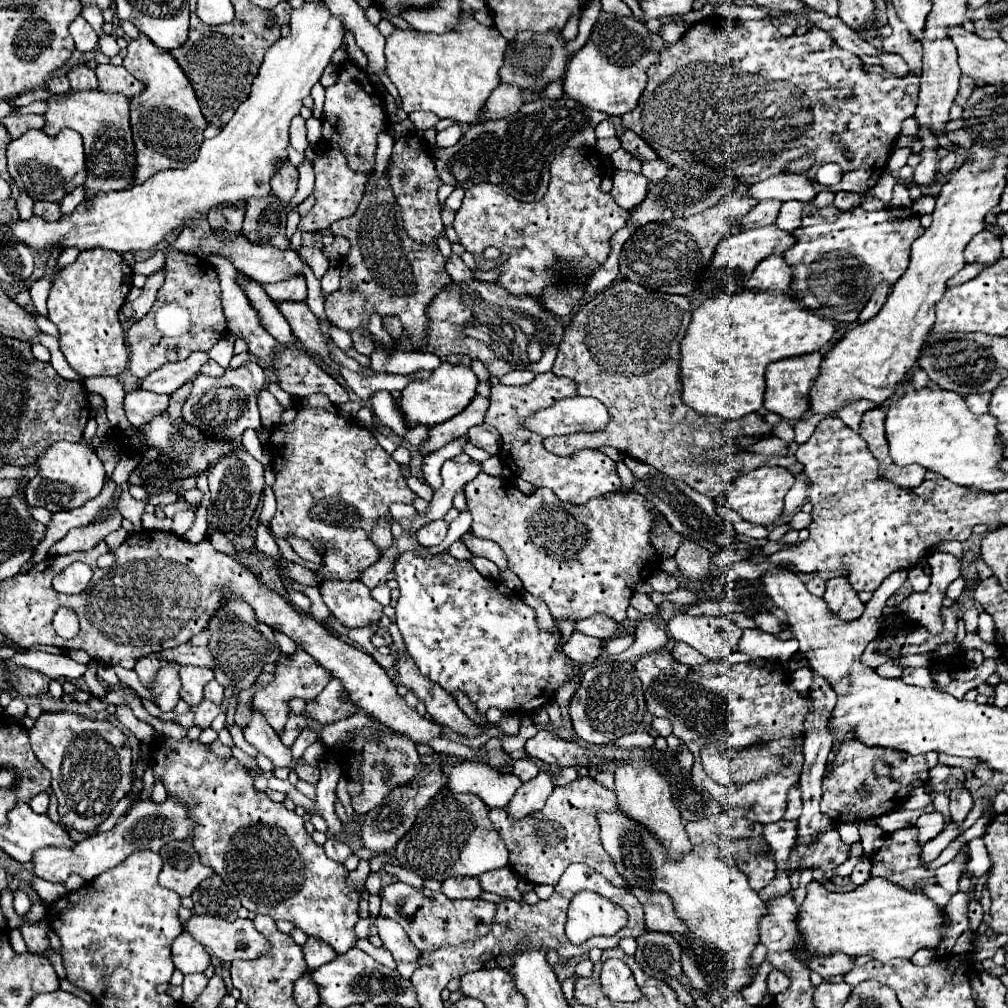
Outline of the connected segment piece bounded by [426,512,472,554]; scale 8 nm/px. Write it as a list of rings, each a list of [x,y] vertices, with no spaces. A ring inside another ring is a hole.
[[[461,512],[459,517],[450,523],[446,539],[439,546],[426,548],[426,550],[428,550],[428,552],[436,552],[436,554],[438,554],[438,552],[444,552],[456,540],[459,540],[463,534],[471,530],[471,524],[471,514],[469,512]]]

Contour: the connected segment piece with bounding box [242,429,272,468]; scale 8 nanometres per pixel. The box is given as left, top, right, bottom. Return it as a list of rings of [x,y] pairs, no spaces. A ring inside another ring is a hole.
[[[246,429],[242,435],[242,445],[245,450],[258,460],[264,468],[271,466],[272,457],[264,451],[263,445],[254,429]]]

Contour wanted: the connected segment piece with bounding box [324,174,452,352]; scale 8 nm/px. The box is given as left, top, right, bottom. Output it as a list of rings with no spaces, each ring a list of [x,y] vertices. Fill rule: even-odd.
[[[388,174],[374,182],[376,190],[366,190],[356,214],[352,218],[344,218],[330,226],[334,236],[344,236],[350,242],[350,252],[338,260],[342,288],[328,294],[324,302],[324,310],[328,320],[346,330],[362,330],[364,336],[372,336],[368,332],[368,318],[372,312],[380,316],[400,316],[404,326],[404,336],[410,336],[398,344],[402,352],[414,352],[416,346],[422,346],[428,332],[428,316],[426,306],[430,300],[452,282],[446,274],[444,258],[436,246],[428,250],[428,246],[420,246],[420,242],[412,242],[408,232],[404,230],[400,206],[392,194]],[[356,282],[356,292],[350,292],[348,286]]]

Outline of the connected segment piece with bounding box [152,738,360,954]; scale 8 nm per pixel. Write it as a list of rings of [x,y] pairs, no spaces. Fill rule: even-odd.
[[[166,738],[166,740],[154,750],[152,768],[154,768],[154,776],[156,776],[158,780],[162,780],[162,784],[166,786],[166,790],[168,790],[170,794],[174,794],[174,796],[178,796],[180,800],[184,800],[186,804],[190,804],[190,814],[192,814],[192,818],[196,820],[192,844],[194,844],[196,852],[200,854],[200,862],[202,862],[204,866],[210,866],[210,868],[224,880],[224,884],[228,886],[228,890],[230,890],[234,896],[240,898],[240,902],[242,902],[242,906],[244,906],[246,910],[250,910],[250,912],[254,912],[254,914],[268,914],[268,916],[272,916],[274,920],[280,920],[280,918],[282,918],[282,920],[288,920],[288,922],[292,922],[296,928],[302,928],[308,936],[316,936],[316,938],[324,940],[326,944],[330,944],[330,946],[334,948],[336,954],[346,954],[348,948],[354,948],[354,944],[356,944],[356,940],[358,940],[358,936],[354,934],[354,926],[356,926],[356,922],[358,922],[358,900],[360,900],[360,894],[358,894],[354,888],[350,888],[350,886],[346,884],[346,874],[348,874],[348,870],[346,870],[342,864],[330,860],[330,858],[326,856],[324,848],[318,846],[318,844],[312,840],[312,836],[306,832],[302,816],[298,816],[296,812],[286,810],[282,802],[278,802],[278,804],[272,802],[264,792],[256,792],[254,786],[252,786],[252,776],[248,776],[248,772],[244,770],[244,766],[242,766],[236,758],[220,760],[216,754],[212,754],[212,752],[208,750],[208,746],[200,744],[198,740],[192,742],[192,740],[188,740],[188,738],[184,738],[184,740]]]

